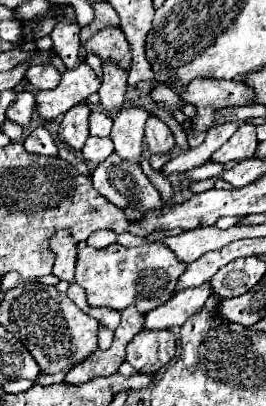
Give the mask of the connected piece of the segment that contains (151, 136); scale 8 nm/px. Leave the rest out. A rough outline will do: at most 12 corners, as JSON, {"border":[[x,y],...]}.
{"border":[[158,117],[146,121],[150,153],[168,153],[176,145]]}

